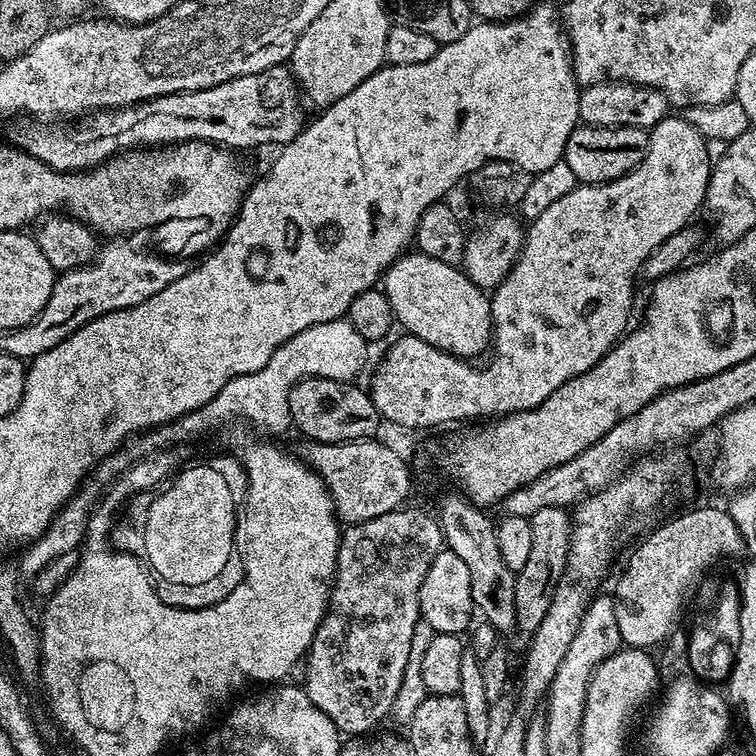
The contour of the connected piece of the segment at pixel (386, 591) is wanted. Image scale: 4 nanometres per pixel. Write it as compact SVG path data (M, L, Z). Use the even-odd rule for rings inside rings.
M401 506L390 514L370 518L370 522L347 525L341 531L336 575L330 581L328 593L328 609L324 611L316 637L306 653L306 691L310 702L334 722L341 734L349 737L371 733L379 720L389 719L410 657L410 638L414 638L414 626L421 620L422 578L426 578L430 562L445 547L437 517L408 507Z

